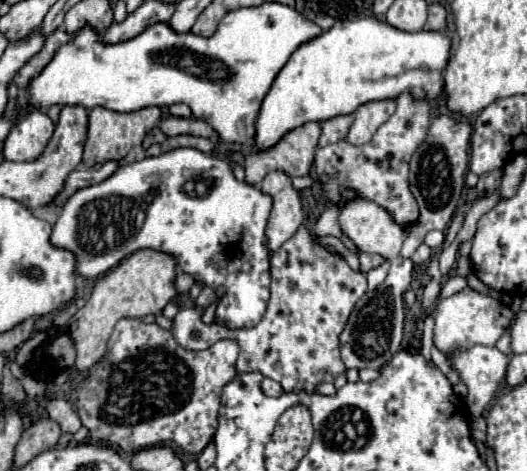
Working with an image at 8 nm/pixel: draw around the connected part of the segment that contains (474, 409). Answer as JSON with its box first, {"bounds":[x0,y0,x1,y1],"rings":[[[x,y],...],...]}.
{"bounds":[450,345,510,417],"rings":[[[476,345],[468,351],[452,355],[450,361],[468,387],[468,397],[464,403],[470,415],[480,417],[484,407],[500,389],[500,383],[506,377],[510,357],[496,347]]]}

